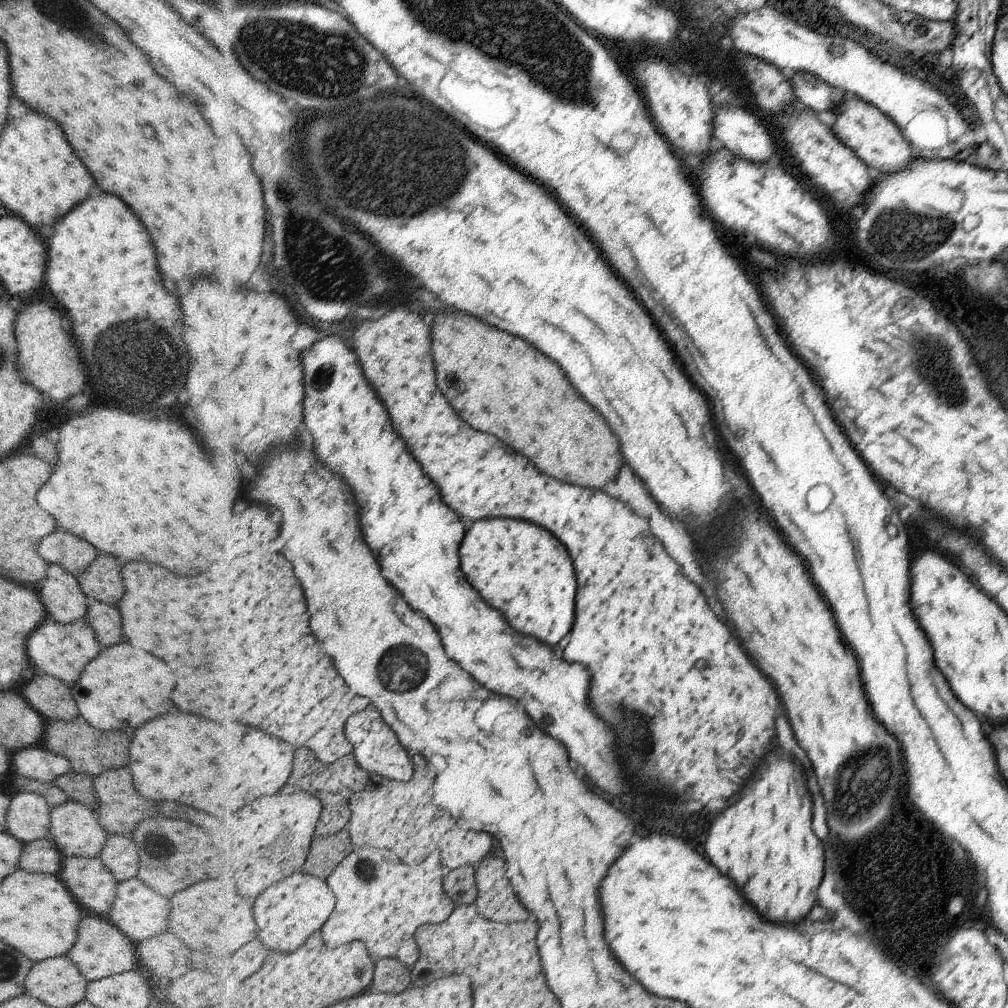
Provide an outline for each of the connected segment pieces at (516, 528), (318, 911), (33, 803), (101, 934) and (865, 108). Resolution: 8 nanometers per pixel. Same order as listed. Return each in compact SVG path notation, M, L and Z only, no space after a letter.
M480 520L470 528L470 536L462 546L462 560L470 584L482 592L486 604L500 612L506 612L506 620L510 620L510 626L514 630L542 638L550 646L558 644L570 632L576 614L576 576L566 548L554 536L550 536L550 532L524 520Z
M306 872L293 874L260 895L256 903L259 936L272 952L292 954L308 943L313 934L323 930L337 908L338 896L327 877Z
M19 792L11 796L6 813L7 832L24 844L49 838L52 808L44 796Z
M97 915L86 916L80 921L76 942L66 956L78 968L80 974L88 982L92 982L140 967L135 950L136 944L129 936L122 934L108 917Z
M846 97L844 102L834 110L834 114L837 117L831 127L834 136L844 146L848 146L862 162L865 162L875 175L894 174L894 172L902 170L904 166L908 166L910 160L913 160L912 155L910 155L910 144L904 133L889 116L886 116L876 106L860 98L849 100Z

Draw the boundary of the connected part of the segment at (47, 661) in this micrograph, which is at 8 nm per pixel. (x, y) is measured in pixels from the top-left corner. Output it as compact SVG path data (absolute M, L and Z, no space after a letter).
M83 618L70 624L60 624L48 619L27 638L28 658L37 674L55 676L71 686L84 669L103 651L104 646L96 640L96 633Z

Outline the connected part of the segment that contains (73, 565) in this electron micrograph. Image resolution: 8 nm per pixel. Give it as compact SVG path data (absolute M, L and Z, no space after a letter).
M60 528L45 536L38 547L38 554L49 565L59 564L75 577L80 576L100 553L87 540Z

